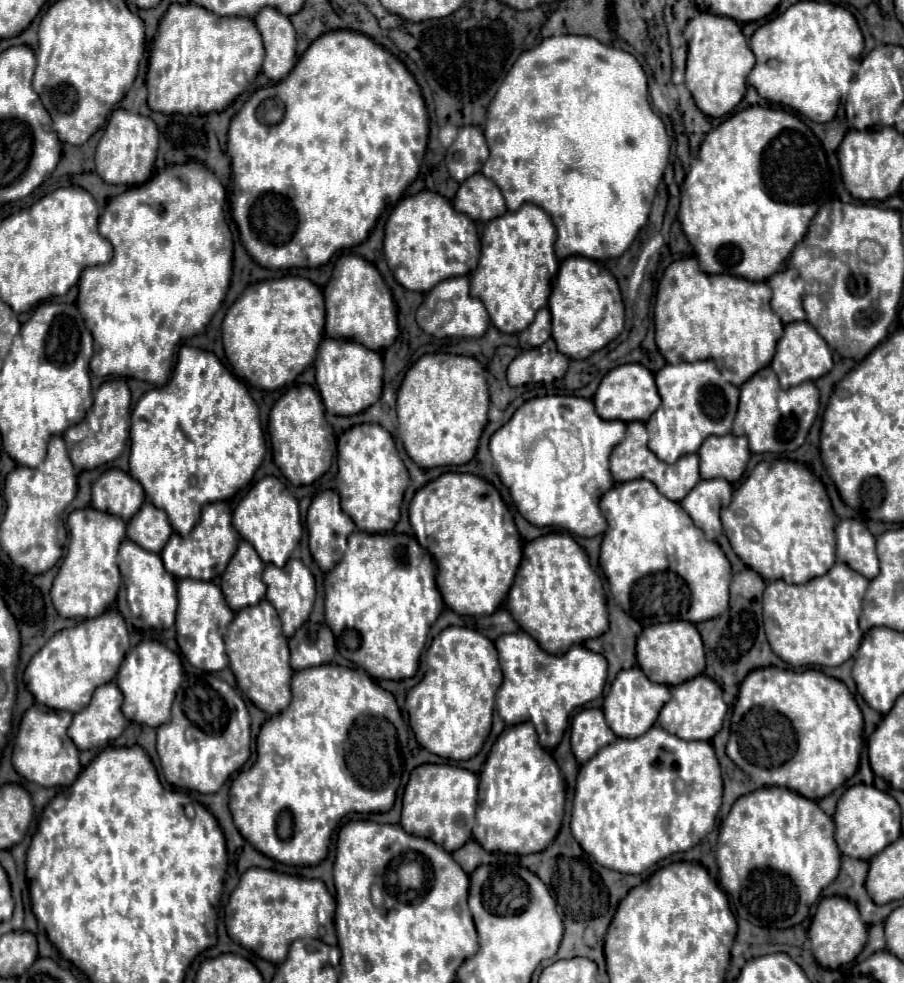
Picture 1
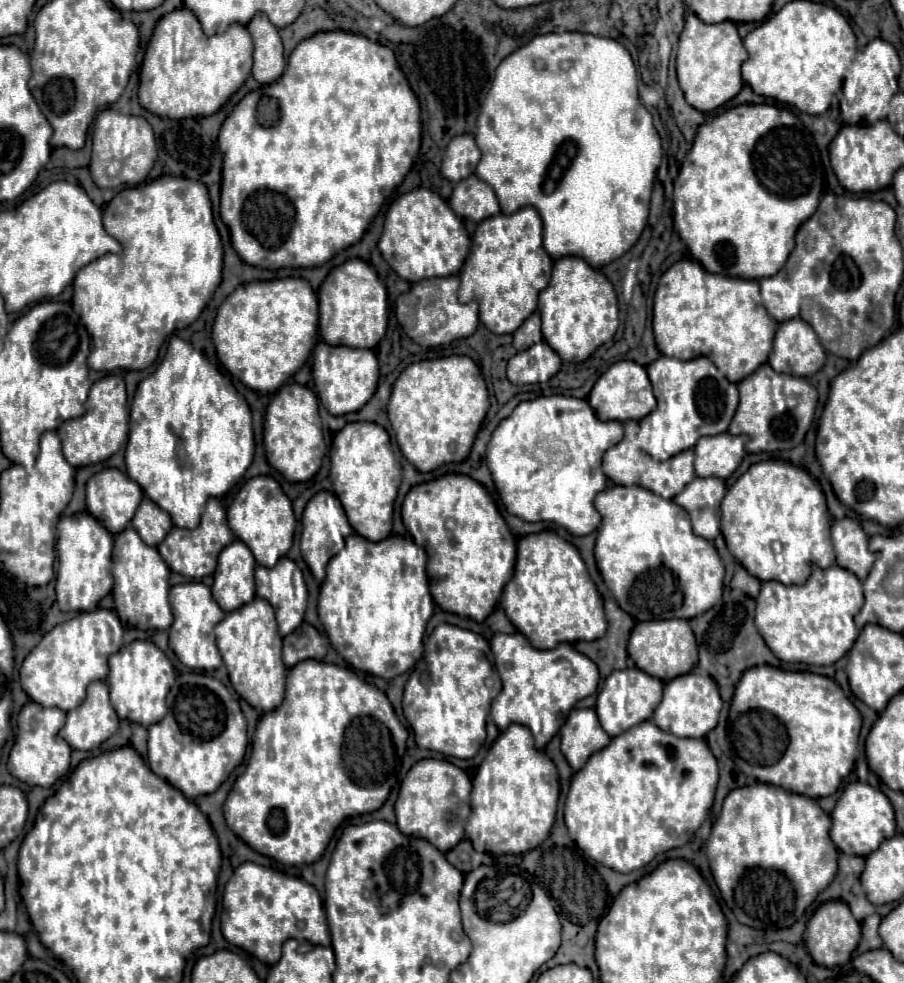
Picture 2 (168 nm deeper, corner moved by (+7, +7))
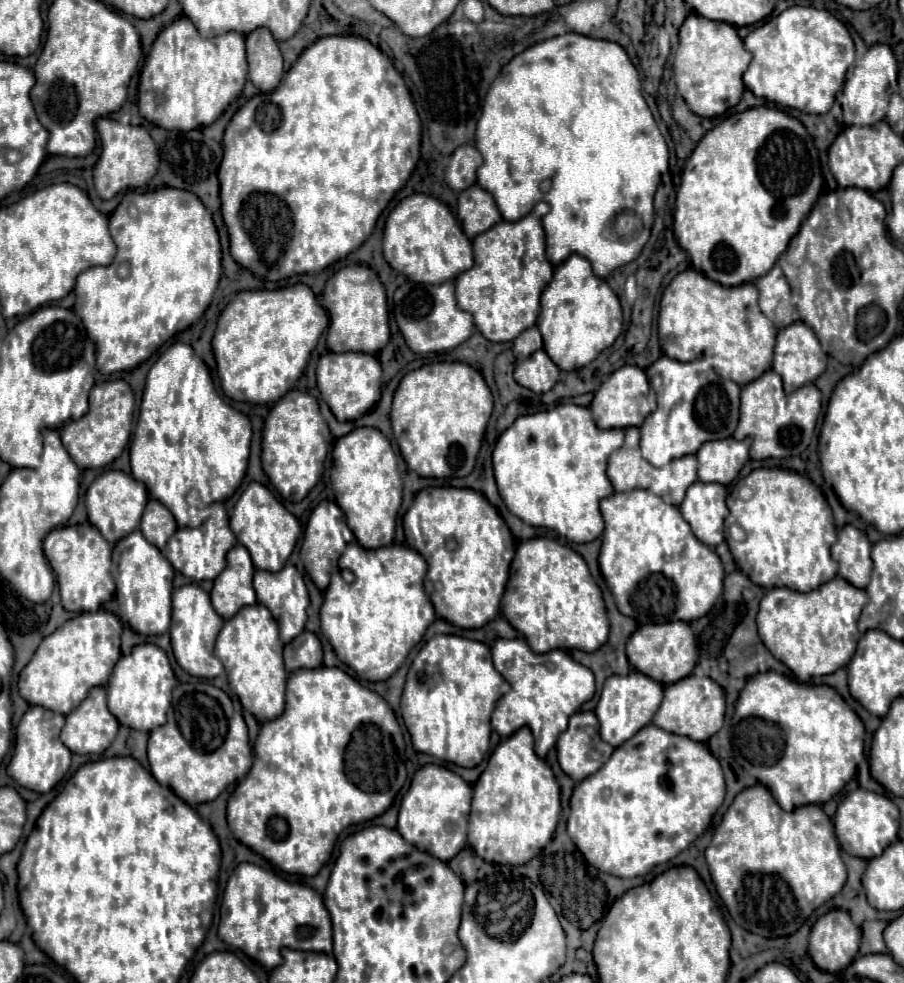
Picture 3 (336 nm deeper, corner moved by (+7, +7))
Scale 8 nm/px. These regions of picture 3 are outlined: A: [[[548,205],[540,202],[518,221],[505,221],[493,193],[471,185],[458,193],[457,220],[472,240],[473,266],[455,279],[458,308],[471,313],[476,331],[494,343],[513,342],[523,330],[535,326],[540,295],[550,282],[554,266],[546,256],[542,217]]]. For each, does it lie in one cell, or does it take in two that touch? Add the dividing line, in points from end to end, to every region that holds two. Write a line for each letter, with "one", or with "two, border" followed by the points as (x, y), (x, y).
A: two, border (503, 220), (492, 224), (471, 239)

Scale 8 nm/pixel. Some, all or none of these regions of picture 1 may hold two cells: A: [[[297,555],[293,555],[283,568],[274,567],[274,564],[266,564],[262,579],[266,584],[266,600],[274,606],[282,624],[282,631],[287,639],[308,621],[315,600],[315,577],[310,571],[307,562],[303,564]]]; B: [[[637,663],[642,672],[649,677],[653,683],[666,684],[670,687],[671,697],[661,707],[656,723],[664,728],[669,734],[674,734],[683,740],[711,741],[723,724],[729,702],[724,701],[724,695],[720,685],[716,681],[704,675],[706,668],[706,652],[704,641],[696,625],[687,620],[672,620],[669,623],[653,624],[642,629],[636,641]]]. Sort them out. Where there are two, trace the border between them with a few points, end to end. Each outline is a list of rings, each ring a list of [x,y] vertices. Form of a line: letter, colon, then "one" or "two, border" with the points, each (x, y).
A: one
B: two, border (703, 674), (695, 675), (676, 686), (670, 687)

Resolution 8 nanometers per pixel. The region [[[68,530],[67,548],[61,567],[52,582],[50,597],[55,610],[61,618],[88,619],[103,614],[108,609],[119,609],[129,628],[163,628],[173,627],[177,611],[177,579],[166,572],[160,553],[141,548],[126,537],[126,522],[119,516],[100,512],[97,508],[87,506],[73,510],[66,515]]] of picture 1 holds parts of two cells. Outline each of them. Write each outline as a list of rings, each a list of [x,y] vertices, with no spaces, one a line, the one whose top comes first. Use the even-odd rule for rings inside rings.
[[[89,505],[66,515],[66,530],[67,548],[50,591],[53,607],[65,619],[97,617],[116,605],[121,585],[116,557],[119,545],[126,538],[126,522]]]
[[[124,538],[119,545],[116,557],[120,571],[119,587],[115,608],[119,609],[129,628],[163,628],[173,627],[177,611],[177,579],[166,572],[160,553],[141,548],[129,538]]]

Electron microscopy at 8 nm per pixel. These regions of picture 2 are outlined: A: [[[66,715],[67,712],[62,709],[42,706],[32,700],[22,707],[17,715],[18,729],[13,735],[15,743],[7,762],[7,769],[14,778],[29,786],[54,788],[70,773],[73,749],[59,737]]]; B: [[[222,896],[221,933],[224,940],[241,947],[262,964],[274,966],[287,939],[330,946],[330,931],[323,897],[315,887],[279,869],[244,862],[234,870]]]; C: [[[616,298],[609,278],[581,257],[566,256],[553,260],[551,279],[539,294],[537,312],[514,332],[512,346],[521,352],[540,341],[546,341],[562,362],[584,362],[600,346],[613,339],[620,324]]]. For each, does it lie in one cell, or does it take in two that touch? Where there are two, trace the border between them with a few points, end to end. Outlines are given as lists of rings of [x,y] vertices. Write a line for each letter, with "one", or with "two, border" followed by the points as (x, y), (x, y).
A: one
B: one
C: two, border (538, 311), (540, 326), (543, 340)

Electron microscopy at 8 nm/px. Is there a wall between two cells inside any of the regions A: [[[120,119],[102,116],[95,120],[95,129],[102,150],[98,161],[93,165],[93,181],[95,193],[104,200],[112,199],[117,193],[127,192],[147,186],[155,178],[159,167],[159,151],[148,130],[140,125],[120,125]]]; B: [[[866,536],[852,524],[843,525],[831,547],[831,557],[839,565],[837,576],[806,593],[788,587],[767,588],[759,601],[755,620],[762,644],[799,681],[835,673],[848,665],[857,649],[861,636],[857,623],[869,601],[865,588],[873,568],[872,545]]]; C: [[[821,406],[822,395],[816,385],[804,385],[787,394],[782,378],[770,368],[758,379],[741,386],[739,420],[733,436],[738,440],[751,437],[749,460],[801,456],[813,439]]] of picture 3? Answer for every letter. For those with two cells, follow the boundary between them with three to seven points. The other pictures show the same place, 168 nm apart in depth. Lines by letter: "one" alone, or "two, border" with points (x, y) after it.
A: one
B: two, border (837, 576), (844, 577), (864, 589)
C: one

